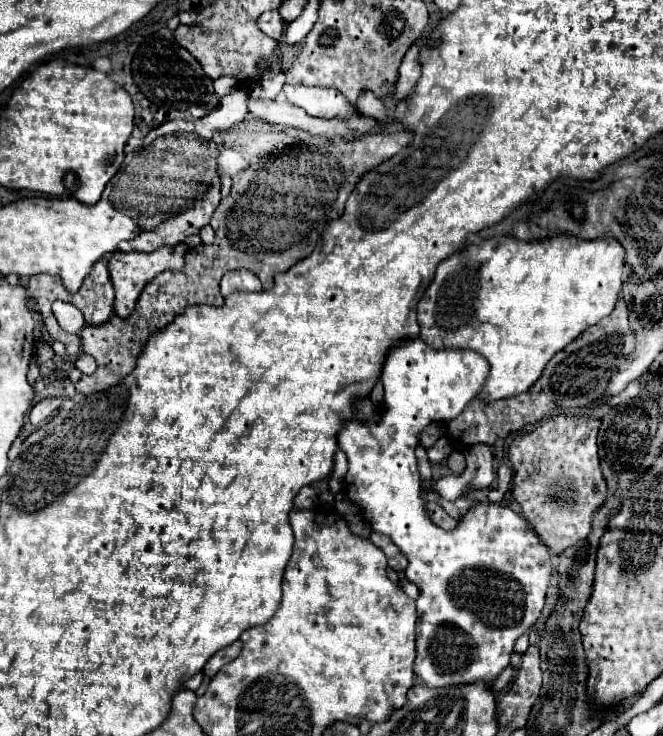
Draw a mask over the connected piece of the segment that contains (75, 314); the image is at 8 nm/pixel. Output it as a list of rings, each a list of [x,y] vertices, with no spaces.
[[[54,301],[52,311],[54,311],[54,315],[56,315],[56,319],[64,331],[74,334],[84,329],[84,317],[82,317],[80,309],[74,307],[72,303]]]

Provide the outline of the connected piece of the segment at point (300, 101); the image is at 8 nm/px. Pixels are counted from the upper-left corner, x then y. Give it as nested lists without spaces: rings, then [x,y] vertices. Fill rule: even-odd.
[[[286,87],[286,97],[314,117],[348,119],[352,115],[358,115],[358,109],[350,101],[346,101],[346,97],[342,97],[342,93],[338,93],[336,89]]]

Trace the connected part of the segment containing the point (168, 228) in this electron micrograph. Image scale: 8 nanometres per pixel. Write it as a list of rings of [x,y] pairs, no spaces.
[[[210,187],[210,191],[194,207],[164,221],[162,225],[158,225],[152,231],[142,231],[136,239],[130,241],[132,249],[150,253],[164,245],[184,243],[186,237],[198,235],[200,229],[210,223],[210,217],[214,213],[214,209],[218,207],[218,203],[220,203],[220,191]]]

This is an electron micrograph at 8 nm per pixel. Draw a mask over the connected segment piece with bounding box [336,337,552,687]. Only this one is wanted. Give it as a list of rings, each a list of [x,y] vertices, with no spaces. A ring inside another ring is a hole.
[[[420,337],[400,339],[384,357],[384,409],[378,413],[378,421],[368,423],[352,417],[336,437],[338,449],[342,449],[348,457],[346,493],[350,501],[362,509],[364,519],[374,531],[386,533],[408,557],[406,577],[420,589],[420,597],[416,599],[418,637],[414,673],[426,687],[452,687],[468,683],[492,685],[510,665],[516,639],[530,631],[540,619],[552,579],[552,557],[548,547],[510,507],[498,503],[476,503],[458,521],[456,529],[444,531],[430,521],[426,501],[420,497],[420,473],[414,457],[420,433],[432,421],[450,421],[458,417],[468,403],[480,395],[488,375],[490,363],[478,351],[432,349]]]

